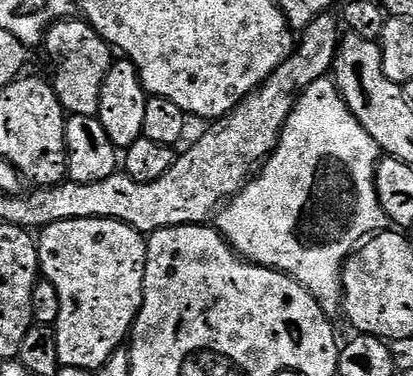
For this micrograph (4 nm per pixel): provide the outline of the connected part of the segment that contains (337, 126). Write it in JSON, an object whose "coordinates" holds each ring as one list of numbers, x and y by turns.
{"coordinates":[[332,79,316,80,287,118,276,150,253,179,216,213,215,227,238,256,248,263,274,268,303,285,326,314,340,309,341,273,350,256,371,236,386,231,385,211,377,193,379,149,375,138,359,126]]}

